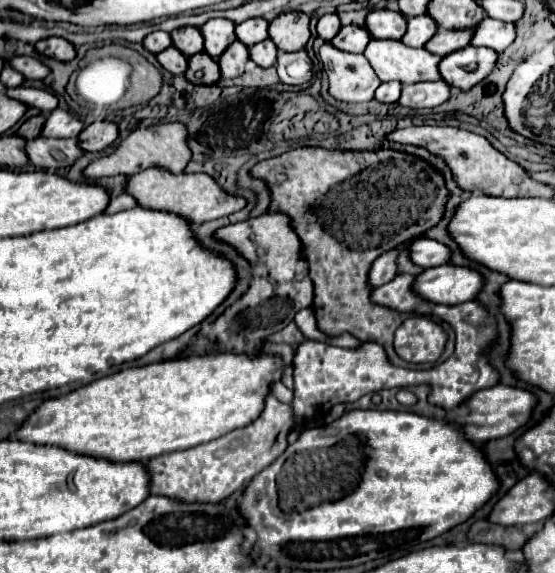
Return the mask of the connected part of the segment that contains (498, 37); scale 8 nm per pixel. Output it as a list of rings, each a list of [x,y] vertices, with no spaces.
[[[483,18],[475,26],[471,46],[485,46],[485,48],[491,48],[497,54],[501,54],[513,40],[515,40],[515,26],[513,24],[493,20],[493,18]]]

